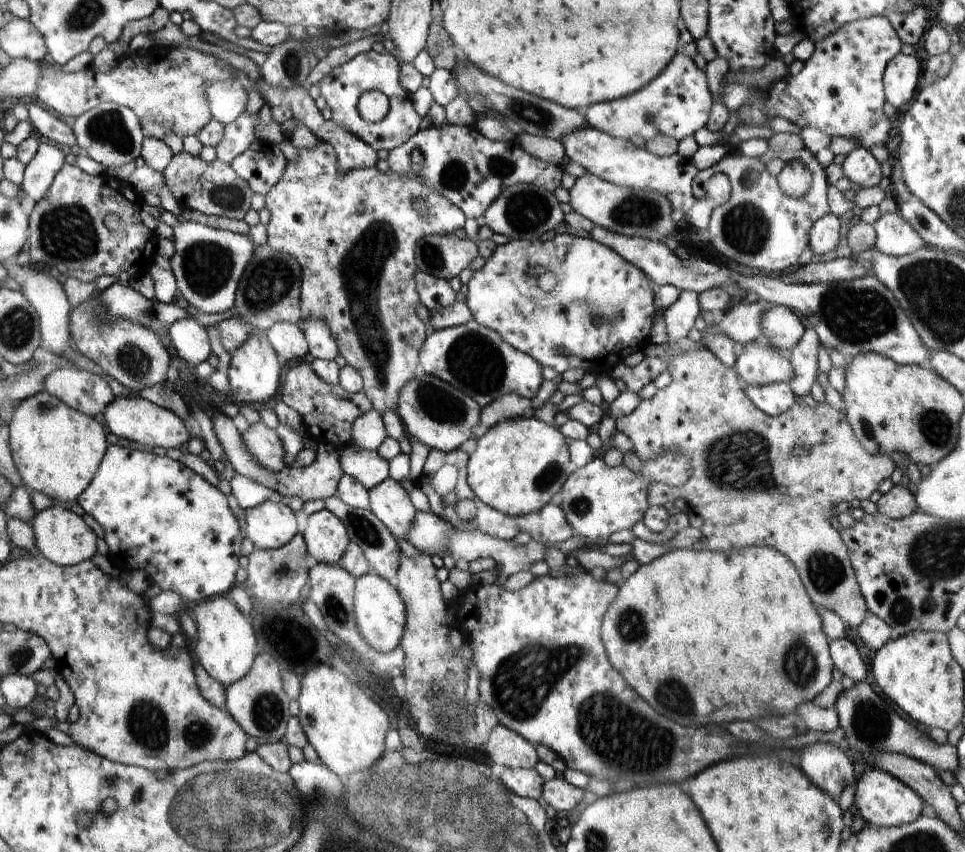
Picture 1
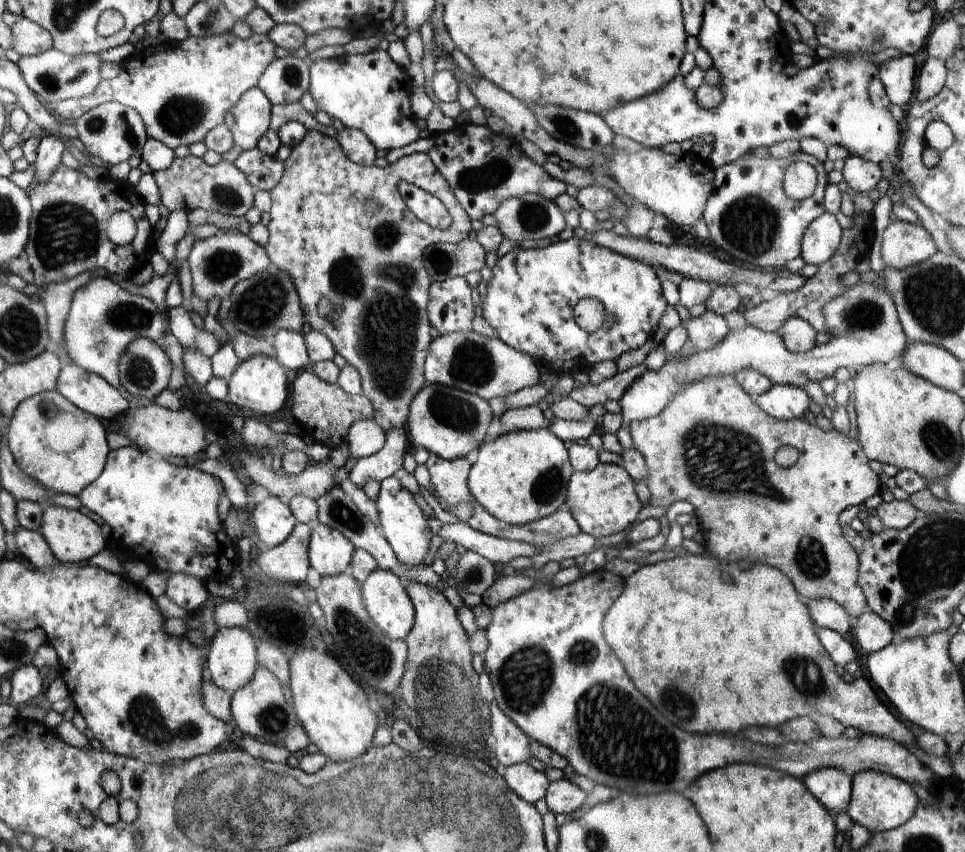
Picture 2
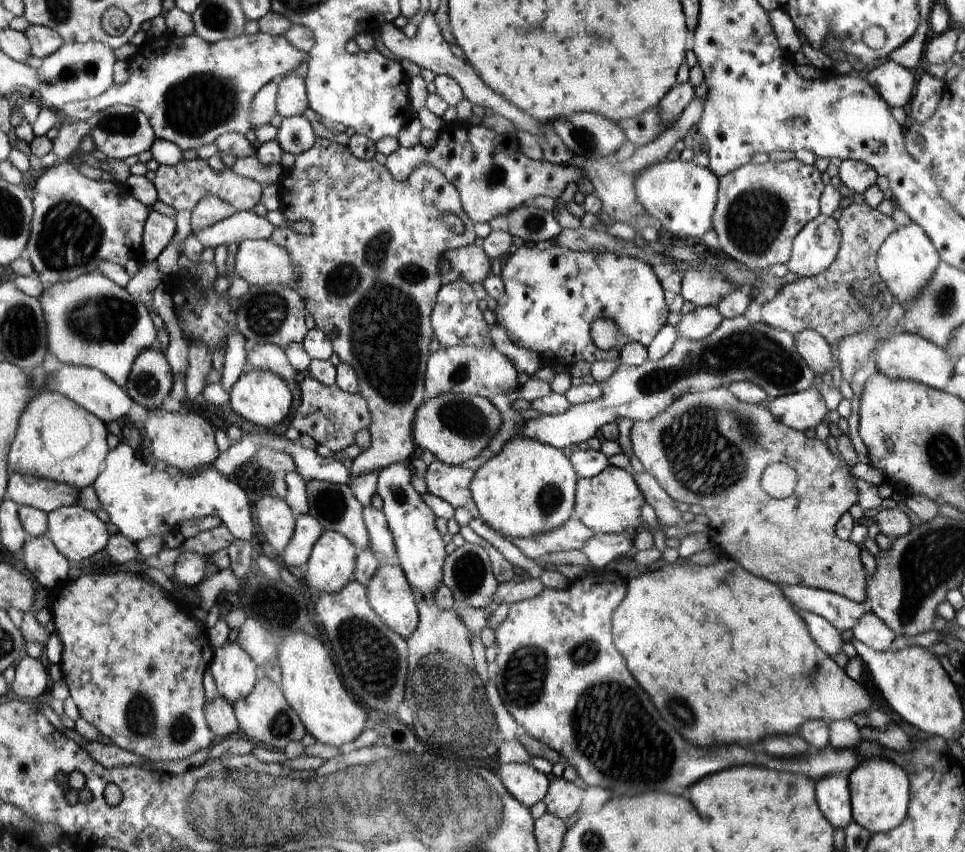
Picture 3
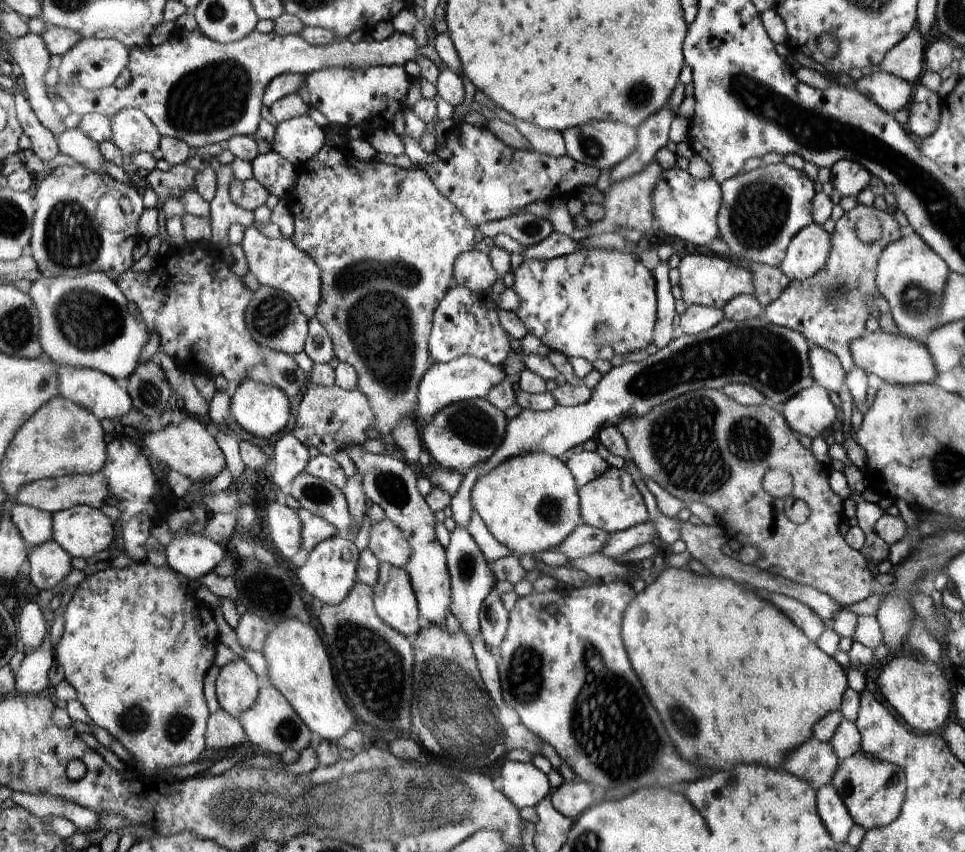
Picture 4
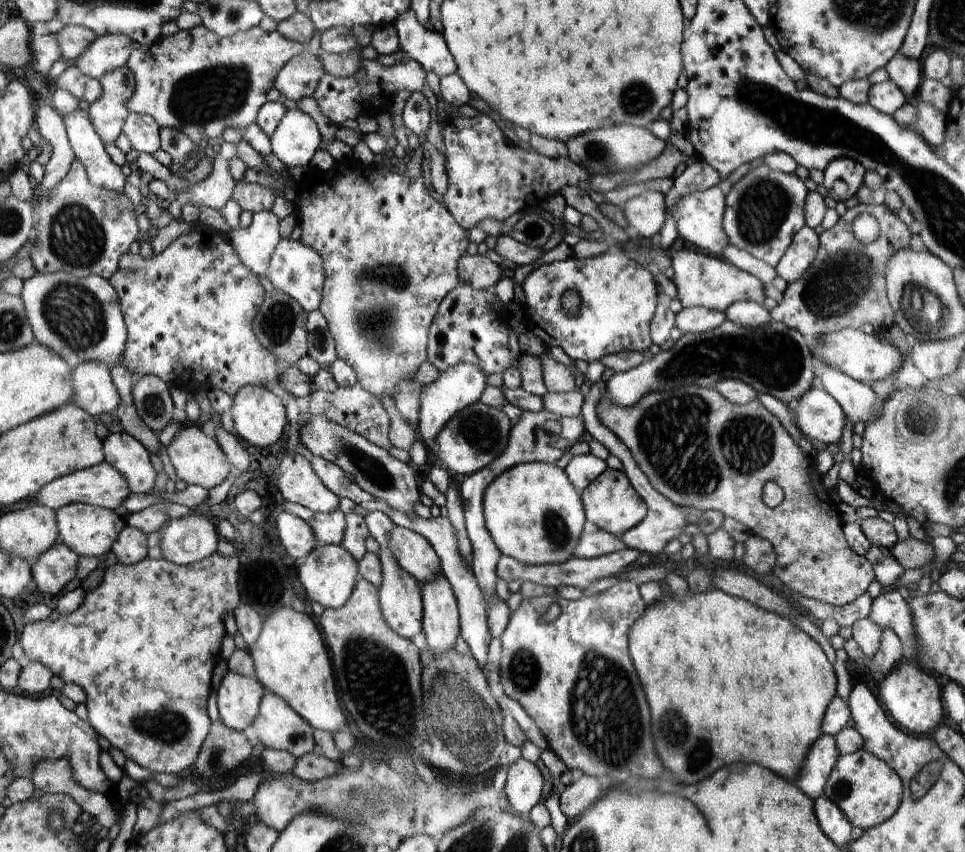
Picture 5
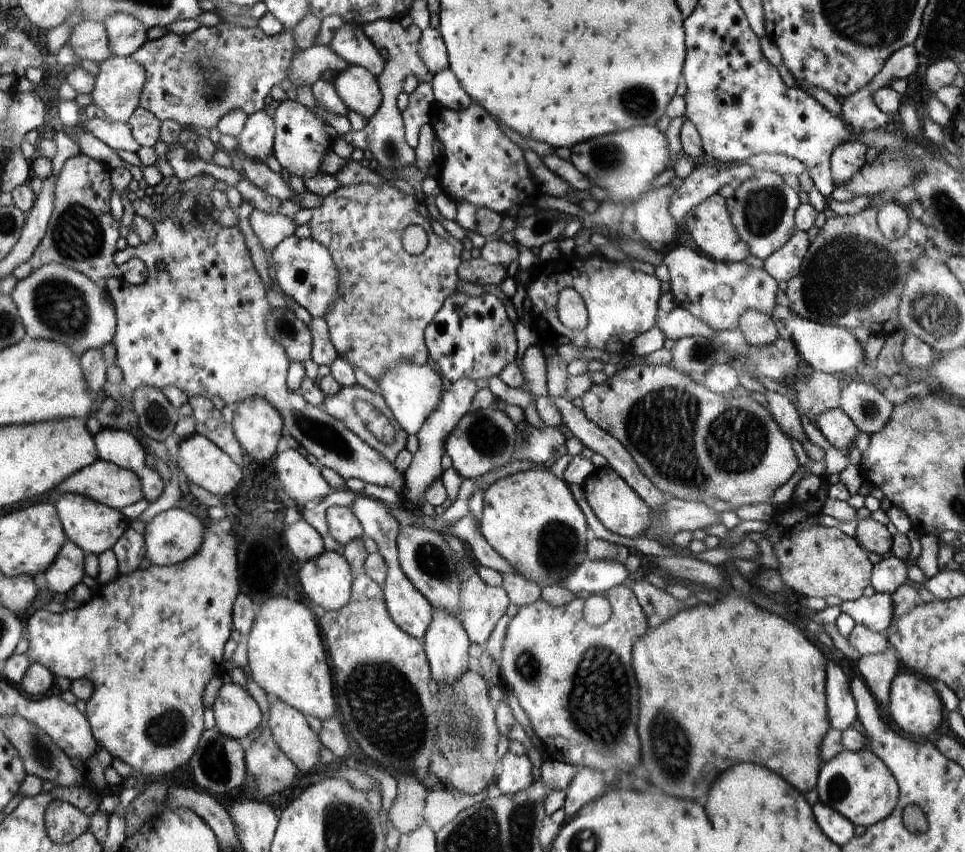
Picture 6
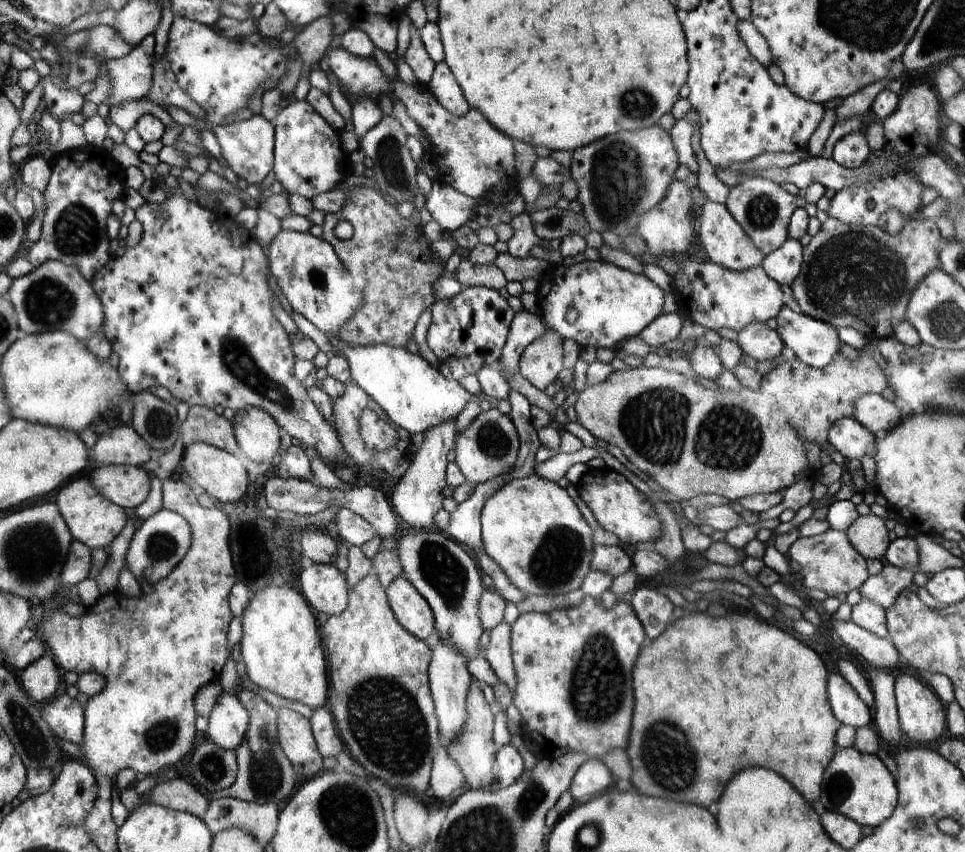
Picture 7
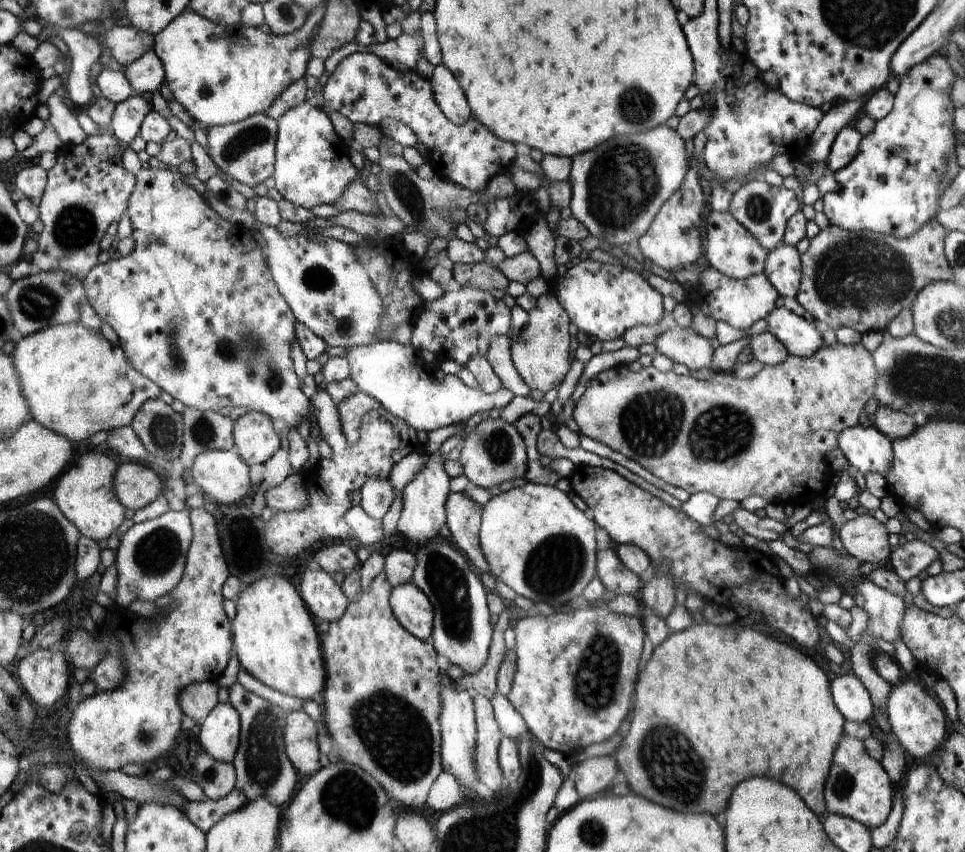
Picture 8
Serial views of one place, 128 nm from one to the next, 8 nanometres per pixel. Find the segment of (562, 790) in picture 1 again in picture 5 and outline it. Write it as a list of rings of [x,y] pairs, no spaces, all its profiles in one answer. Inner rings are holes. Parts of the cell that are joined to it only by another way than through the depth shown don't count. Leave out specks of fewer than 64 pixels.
[[[584,775],[560,793],[560,810],[571,823],[600,798],[602,789],[599,779]]]

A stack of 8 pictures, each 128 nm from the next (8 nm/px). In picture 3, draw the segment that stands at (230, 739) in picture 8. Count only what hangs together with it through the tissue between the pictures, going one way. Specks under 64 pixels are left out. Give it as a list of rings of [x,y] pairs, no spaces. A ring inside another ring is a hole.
[[[228,642],[221,648],[213,648],[209,664],[219,695],[234,706],[238,700],[246,698],[259,677],[256,663],[244,652],[238,642]]]

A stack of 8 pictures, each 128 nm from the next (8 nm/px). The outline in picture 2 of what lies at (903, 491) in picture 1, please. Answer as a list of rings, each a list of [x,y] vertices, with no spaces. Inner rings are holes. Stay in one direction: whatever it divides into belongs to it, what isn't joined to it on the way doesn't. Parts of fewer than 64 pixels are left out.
[[[893,499],[890,502],[883,501],[874,509],[874,512],[880,518],[884,528],[894,530],[904,530],[920,517],[918,514],[919,510],[916,510],[914,504],[908,502],[908,499]]]

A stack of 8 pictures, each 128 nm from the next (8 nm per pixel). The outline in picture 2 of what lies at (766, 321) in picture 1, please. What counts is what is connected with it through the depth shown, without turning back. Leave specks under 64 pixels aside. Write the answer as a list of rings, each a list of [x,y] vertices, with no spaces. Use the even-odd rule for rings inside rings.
[[[788,318],[786,324],[778,328],[778,336],[790,352],[805,353],[816,348],[820,336],[812,326],[801,318]]]

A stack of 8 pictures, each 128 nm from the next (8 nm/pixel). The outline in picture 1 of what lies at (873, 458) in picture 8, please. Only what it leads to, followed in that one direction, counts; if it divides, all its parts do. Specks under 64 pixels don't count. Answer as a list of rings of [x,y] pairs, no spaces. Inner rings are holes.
[[[740,375],[738,384],[744,390],[744,394],[750,398],[750,402],[770,416],[778,416],[783,412],[788,412],[798,399],[789,384],[776,383],[768,386],[748,386]]]

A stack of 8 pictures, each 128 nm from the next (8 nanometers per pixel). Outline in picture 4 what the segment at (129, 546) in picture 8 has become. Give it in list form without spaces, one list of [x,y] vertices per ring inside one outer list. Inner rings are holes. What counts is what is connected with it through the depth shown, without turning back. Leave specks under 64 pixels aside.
[[[186,532],[178,538],[174,536],[165,547],[168,566],[193,582],[213,572],[226,554],[225,547],[208,540],[202,532]]]

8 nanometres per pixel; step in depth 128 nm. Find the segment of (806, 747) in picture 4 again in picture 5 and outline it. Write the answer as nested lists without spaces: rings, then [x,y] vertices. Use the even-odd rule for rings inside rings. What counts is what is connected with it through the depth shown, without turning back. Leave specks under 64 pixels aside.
[[[821,734],[804,758],[800,776],[796,781],[798,788],[804,790],[804,794],[808,794],[813,801],[822,796],[826,780],[839,756],[835,736]]]

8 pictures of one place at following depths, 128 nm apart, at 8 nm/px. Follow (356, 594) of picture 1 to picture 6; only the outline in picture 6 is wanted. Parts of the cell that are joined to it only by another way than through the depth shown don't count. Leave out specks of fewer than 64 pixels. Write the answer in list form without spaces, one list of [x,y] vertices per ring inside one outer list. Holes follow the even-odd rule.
[[[360,494],[356,495],[356,498],[350,503],[350,510],[352,510],[352,514],[356,516],[358,522],[362,525],[365,538],[372,538],[372,540],[376,542],[378,552],[382,554],[382,558],[384,558],[384,562],[386,562],[388,572],[386,582],[382,588],[385,606],[388,608],[392,620],[394,620],[396,626],[404,630],[406,634],[422,642],[424,635],[428,632],[428,628],[430,628],[430,622],[432,622],[433,608],[428,600],[412,586],[412,582],[406,578],[406,574],[404,574],[404,571],[400,568],[396,542],[399,533],[398,521],[380,504],[379,500]]]

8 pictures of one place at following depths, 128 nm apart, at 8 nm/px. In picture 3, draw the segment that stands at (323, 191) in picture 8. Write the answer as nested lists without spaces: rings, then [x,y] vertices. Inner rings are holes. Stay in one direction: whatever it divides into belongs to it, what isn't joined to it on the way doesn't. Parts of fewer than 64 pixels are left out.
[[[304,115],[286,117],[277,128],[276,140],[283,152],[298,156],[314,146],[316,134]]]

